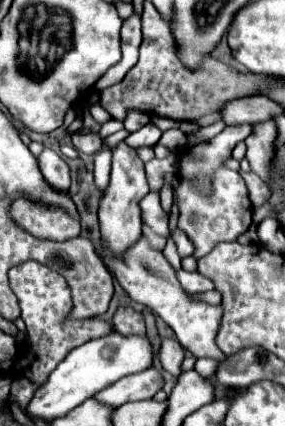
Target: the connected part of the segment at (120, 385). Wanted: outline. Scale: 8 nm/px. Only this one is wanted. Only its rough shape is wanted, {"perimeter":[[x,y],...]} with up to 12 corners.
{"perimeter":[[155,368],[117,380],[95,400],[117,408],[153,398],[165,384]]}

